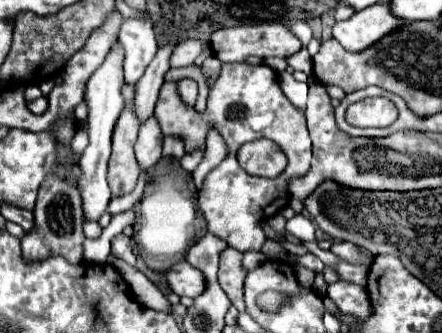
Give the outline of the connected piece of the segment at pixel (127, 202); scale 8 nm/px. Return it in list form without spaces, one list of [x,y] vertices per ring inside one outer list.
[[[142,173],[142,177],[140,177],[138,183],[136,183],[136,189],[134,189],[132,193],[124,195],[124,197],[116,197],[116,199],[112,199],[110,205],[108,205],[108,211],[110,211],[112,215],[116,215],[116,213],[120,213],[120,211],[132,209],[132,207],[138,203],[138,199],[142,197],[144,187],[146,187],[148,183],[150,183],[150,175],[148,175],[148,173]]]

